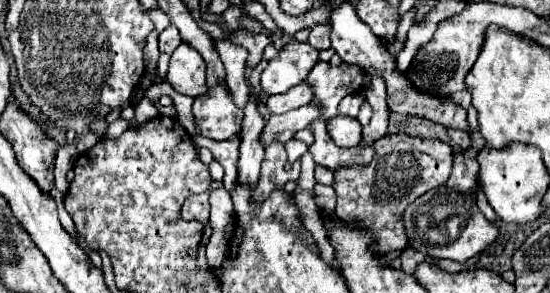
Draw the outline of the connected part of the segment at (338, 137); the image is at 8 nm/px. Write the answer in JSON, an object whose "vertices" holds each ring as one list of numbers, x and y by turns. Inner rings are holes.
{"vertices":[[337,115,327,121,327,133,339,147,355,147,361,141,361,123,357,119]]}

